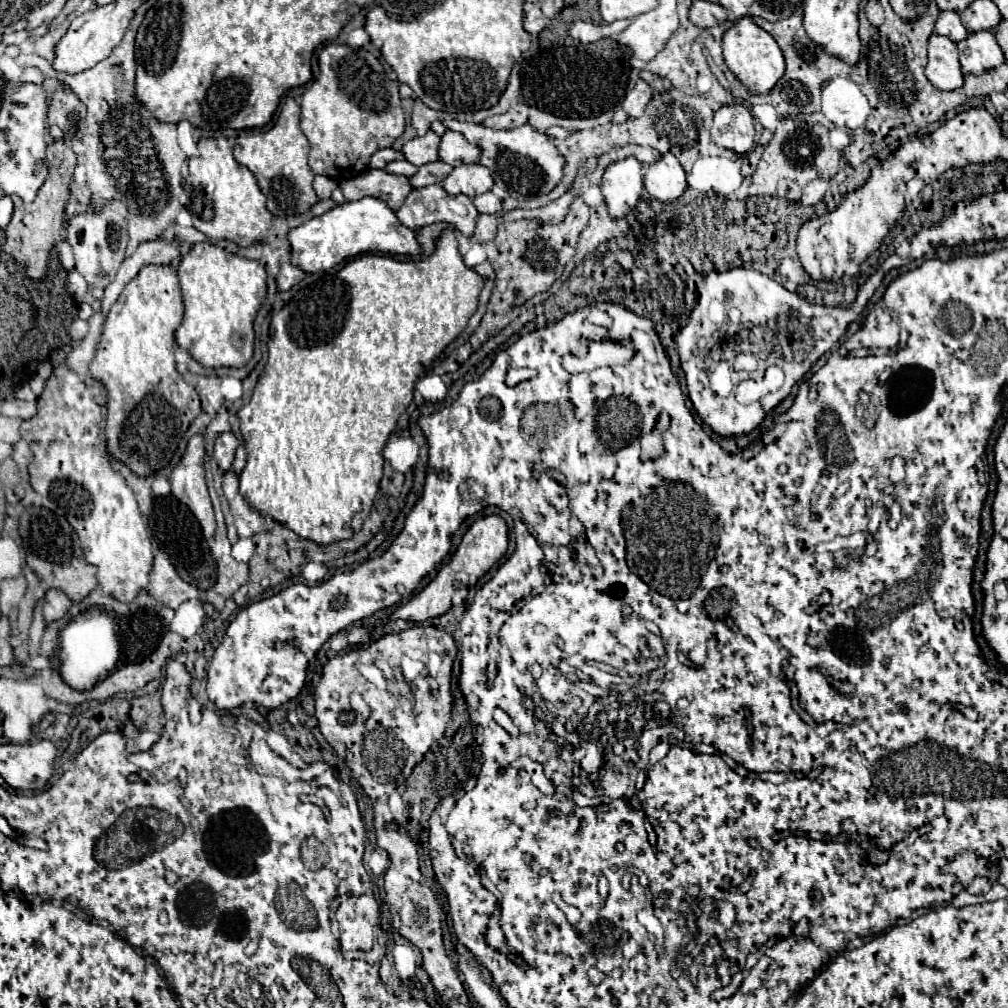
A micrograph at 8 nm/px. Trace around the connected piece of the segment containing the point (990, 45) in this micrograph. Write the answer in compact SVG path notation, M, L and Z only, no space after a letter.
M990 31L970 33L968 39L958 43L958 51L964 75L980 75L1006 61L996 37Z

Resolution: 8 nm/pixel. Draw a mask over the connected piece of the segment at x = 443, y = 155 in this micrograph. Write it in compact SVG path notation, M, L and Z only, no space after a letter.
M446 131L440 143L440 159L452 167L478 163L480 161L480 147L472 145L462 133Z

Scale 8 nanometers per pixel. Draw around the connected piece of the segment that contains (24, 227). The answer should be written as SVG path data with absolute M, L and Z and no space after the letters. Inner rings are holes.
M54 141L48 145L48 177L44 185L38 189L38 195L32 203L24 203L18 195L14 201L14 215L6 227L6 243L4 251L12 255L20 265L24 265L26 275L32 281L38 281L46 275L46 263L50 251L62 241L64 227L64 209L70 199L70 181L76 167L76 155L64 141Z

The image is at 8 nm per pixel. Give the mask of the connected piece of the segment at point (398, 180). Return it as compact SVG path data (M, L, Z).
M368 169L354 179L340 181L338 187L344 193L346 201L356 201L366 195L372 195L386 201L386 205L394 211L400 209L400 205L412 191L406 175L394 175L384 169Z

